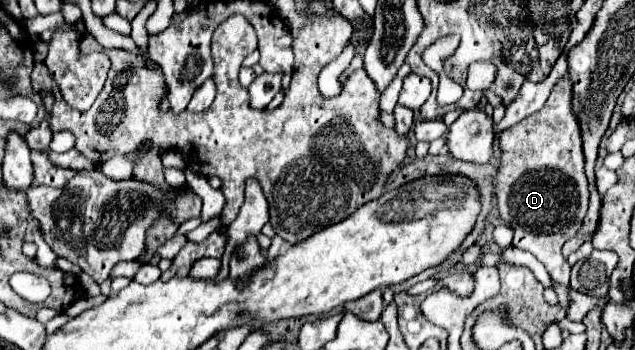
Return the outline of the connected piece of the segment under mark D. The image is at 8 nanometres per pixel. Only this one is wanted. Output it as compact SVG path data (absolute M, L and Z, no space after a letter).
M560 79L546 105L506 129L500 137L502 165L496 177L496 199L500 217L514 229L512 245L530 251L550 273L550 277L568 285L570 265L562 255L562 245L572 239L588 211L588 181L584 175L584 157L580 129L570 111L570 79Z

